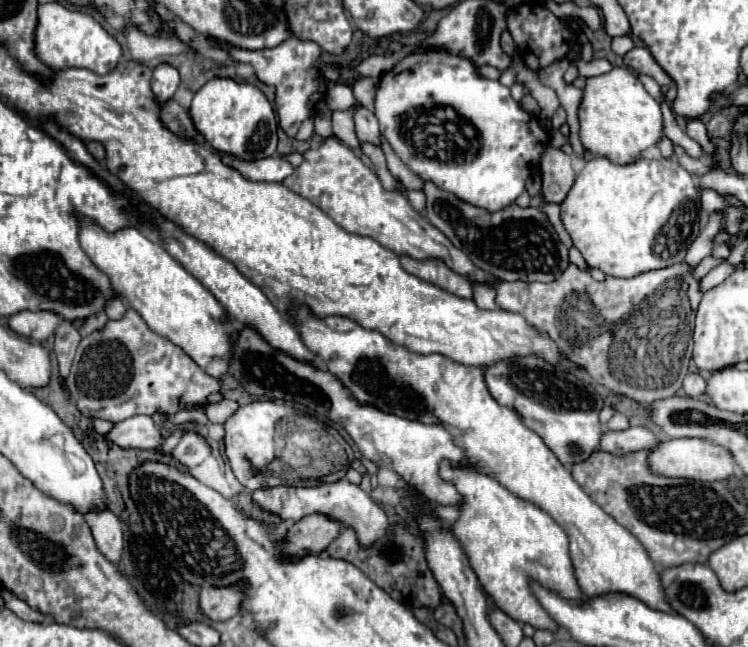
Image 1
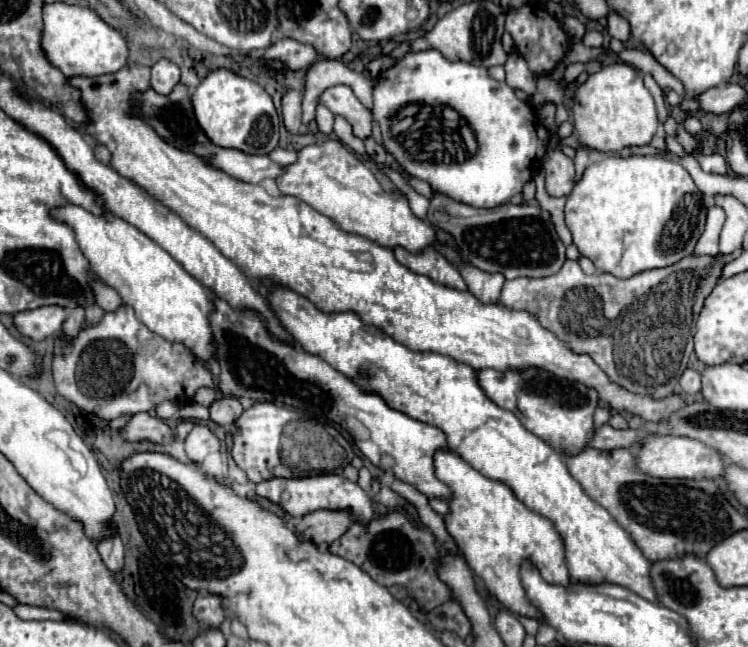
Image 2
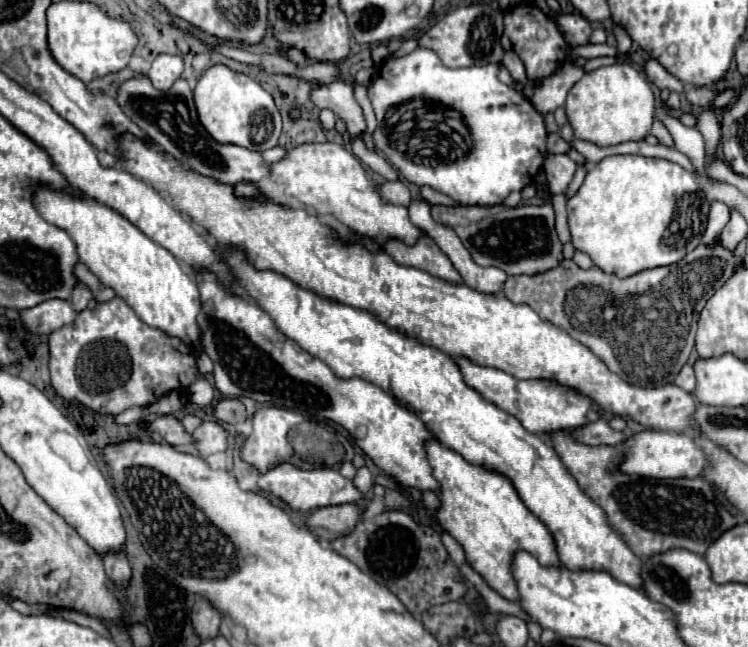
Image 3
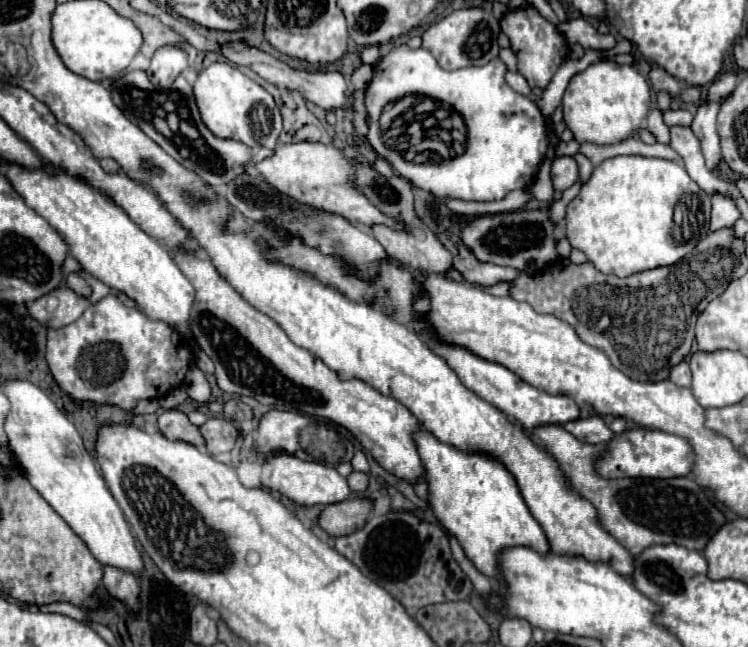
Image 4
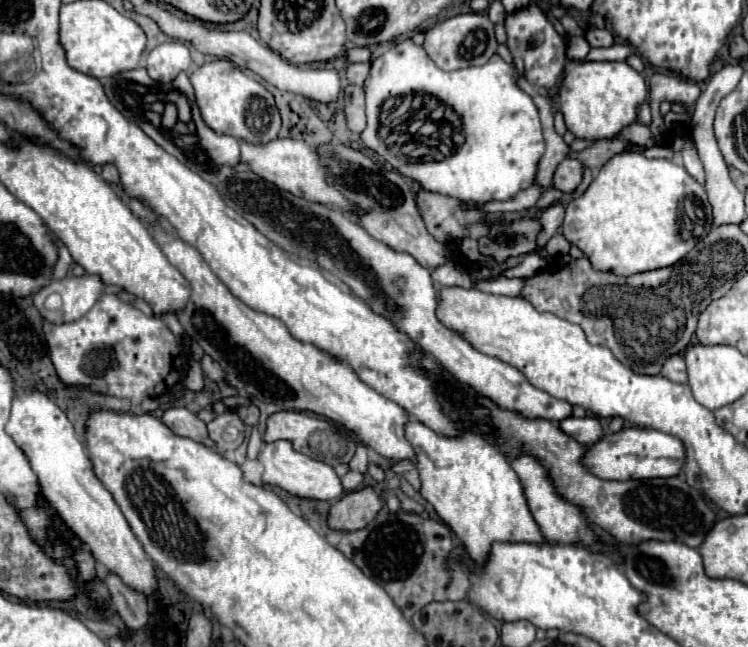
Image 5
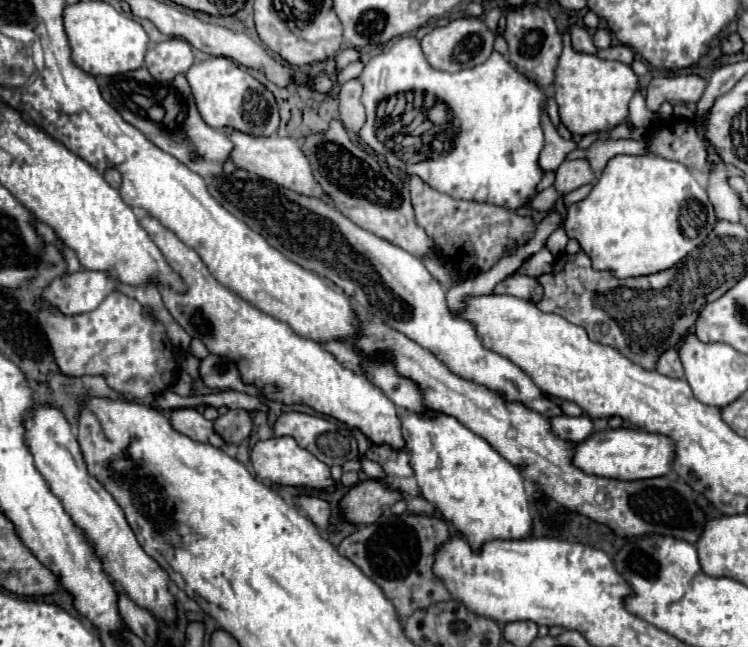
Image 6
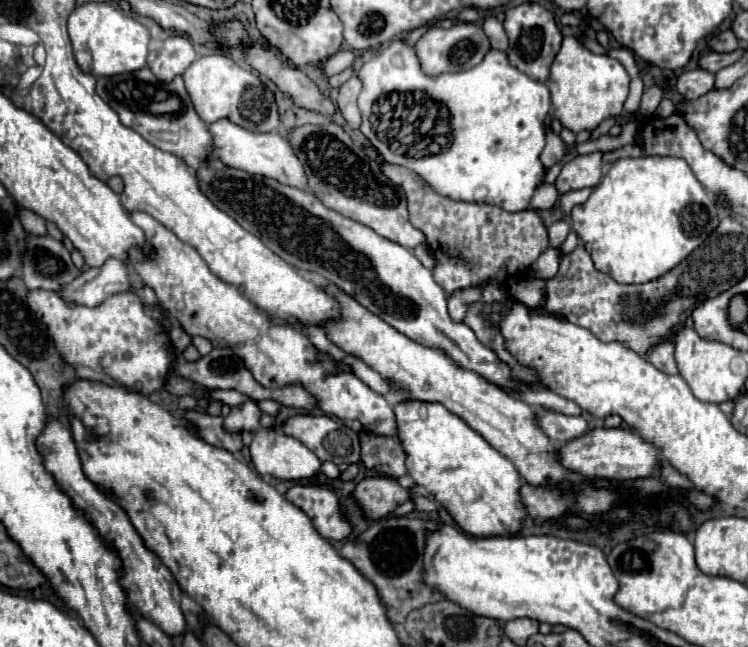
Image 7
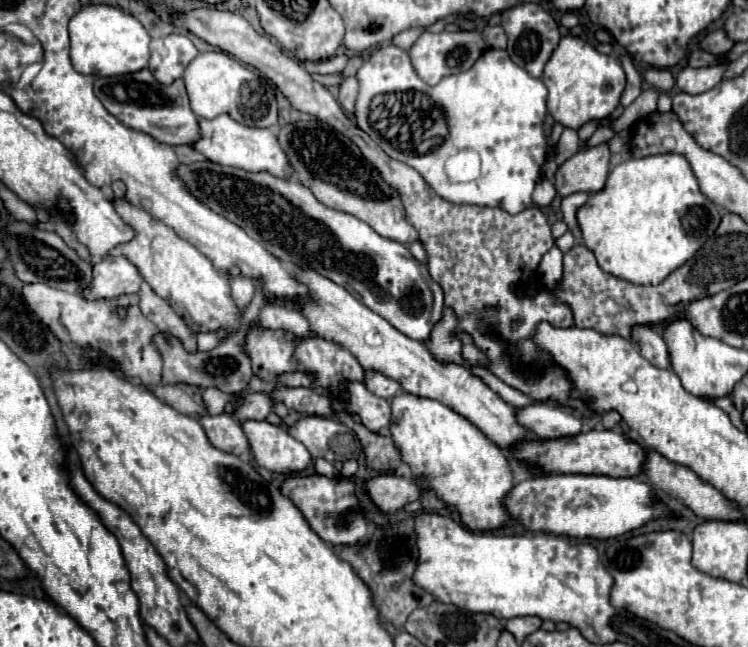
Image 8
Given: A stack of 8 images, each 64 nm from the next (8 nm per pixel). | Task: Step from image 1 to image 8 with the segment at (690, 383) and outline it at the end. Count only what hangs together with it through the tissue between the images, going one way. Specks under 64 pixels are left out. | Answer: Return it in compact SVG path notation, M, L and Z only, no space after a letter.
M634 326L630 340L636 344L638 352L656 368L670 368L670 356L668 348L662 340L660 328L652 326Z

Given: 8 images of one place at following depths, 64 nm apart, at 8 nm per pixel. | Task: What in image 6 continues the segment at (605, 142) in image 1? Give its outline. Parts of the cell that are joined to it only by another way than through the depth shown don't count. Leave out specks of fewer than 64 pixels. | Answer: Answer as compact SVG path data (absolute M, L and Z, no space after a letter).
M564 34L564 50L560 54L556 66L556 80L552 86L562 124L572 134L584 136L598 130L606 132L628 116L628 102L638 88L638 76L630 66L622 62L602 60L598 56L574 50L570 36Z

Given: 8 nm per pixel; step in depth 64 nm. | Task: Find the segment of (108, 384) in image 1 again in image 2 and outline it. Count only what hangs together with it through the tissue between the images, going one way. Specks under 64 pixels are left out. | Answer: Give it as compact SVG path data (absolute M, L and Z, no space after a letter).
M126 304L118 306L114 312L104 312L98 324L86 326L78 332L78 336L68 344L56 338L54 342L54 384L60 396L74 402L80 410L92 412L104 420L114 420L122 414L138 414L150 412L164 400L182 400L194 398L200 386L214 386L212 374L202 368L200 360L192 356L192 352L180 342L168 342L162 336L148 330L134 314L134 310Z

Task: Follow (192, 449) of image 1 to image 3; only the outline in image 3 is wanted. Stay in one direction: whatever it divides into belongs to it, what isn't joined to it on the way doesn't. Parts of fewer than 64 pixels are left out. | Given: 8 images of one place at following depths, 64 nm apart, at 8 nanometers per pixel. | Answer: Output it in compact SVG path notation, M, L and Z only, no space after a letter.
M206 420L194 430L194 438L198 442L200 456L210 456L216 452L224 452L228 448L228 432L212 420Z

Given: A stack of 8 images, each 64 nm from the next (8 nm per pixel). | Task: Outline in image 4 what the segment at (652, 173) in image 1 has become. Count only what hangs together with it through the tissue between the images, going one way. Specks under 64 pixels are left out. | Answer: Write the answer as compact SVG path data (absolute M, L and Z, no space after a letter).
M620 155L604 160L594 168L592 178L566 208L566 238L572 248L582 250L600 272L620 278L676 264L694 250L694 246L708 234L708 228L710 196L688 176L686 168L678 162L640 155Z

